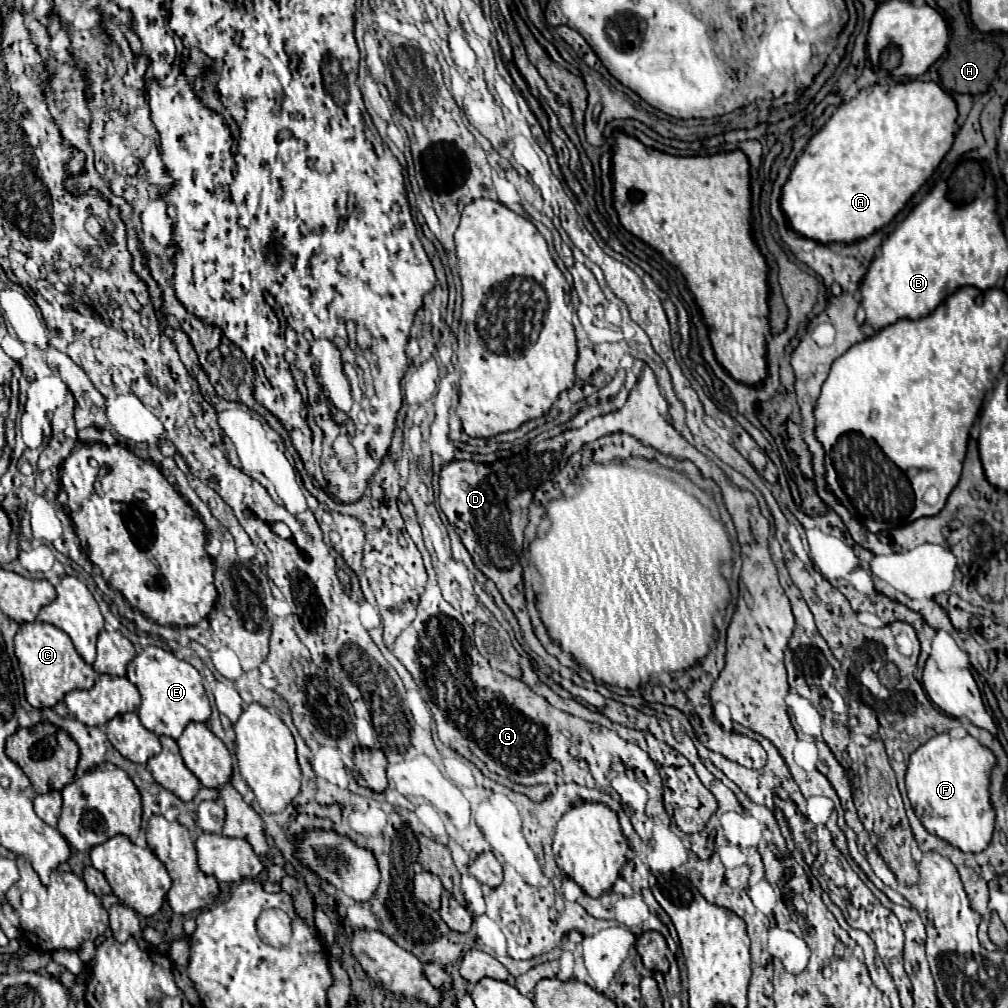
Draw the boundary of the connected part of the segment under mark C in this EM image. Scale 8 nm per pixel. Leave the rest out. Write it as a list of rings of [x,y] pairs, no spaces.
[[[40,620],[22,624],[14,638],[14,648],[16,648],[18,666],[24,678],[26,700],[30,702],[30,706],[38,710],[54,708],[68,692],[90,690],[96,682],[96,672],[74,650],[68,634],[52,624],[46,624]]]

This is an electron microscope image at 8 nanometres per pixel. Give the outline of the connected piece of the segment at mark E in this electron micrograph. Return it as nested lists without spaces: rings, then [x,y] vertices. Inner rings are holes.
[[[156,646],[144,648],[142,654],[138,654],[128,664],[126,678],[138,688],[142,696],[142,704],[138,708],[140,722],[156,736],[170,736],[178,740],[190,722],[210,722],[210,704],[198,670],[192,664],[178,660],[172,652]]]

